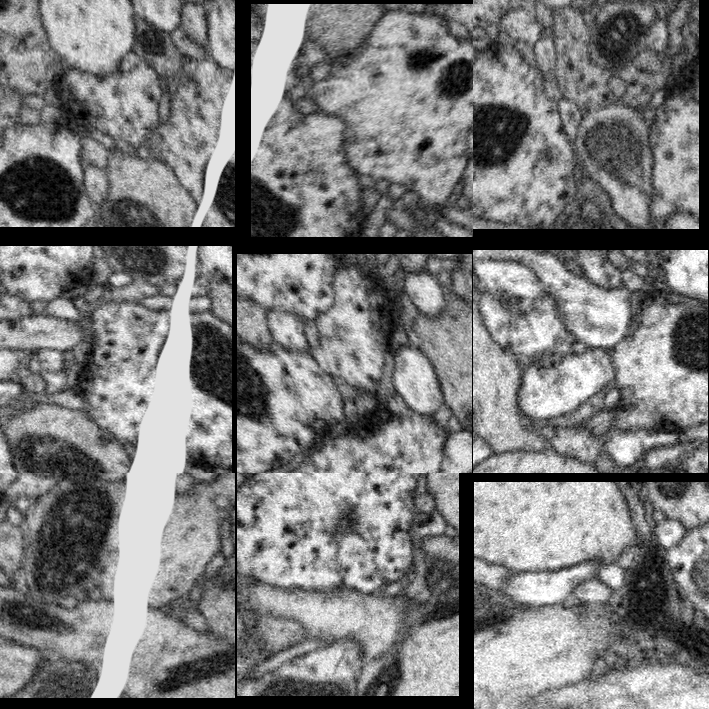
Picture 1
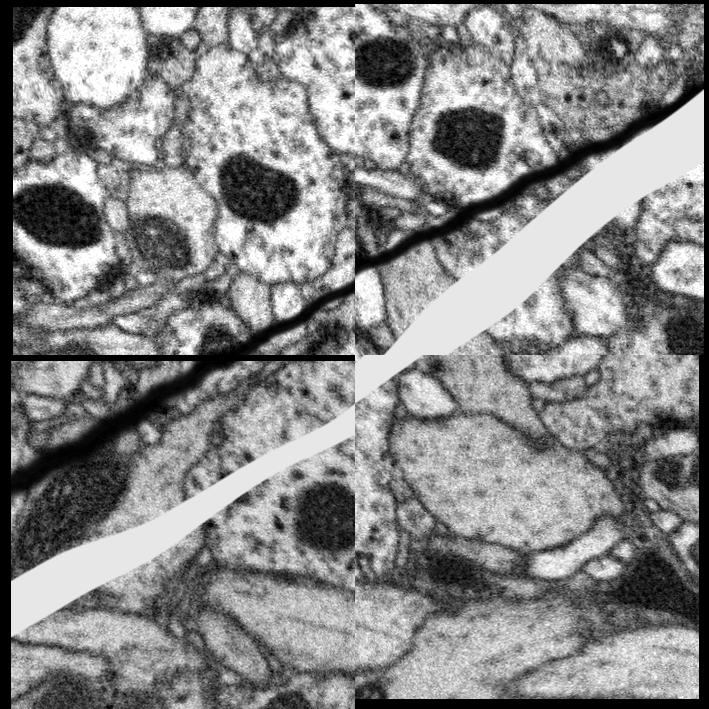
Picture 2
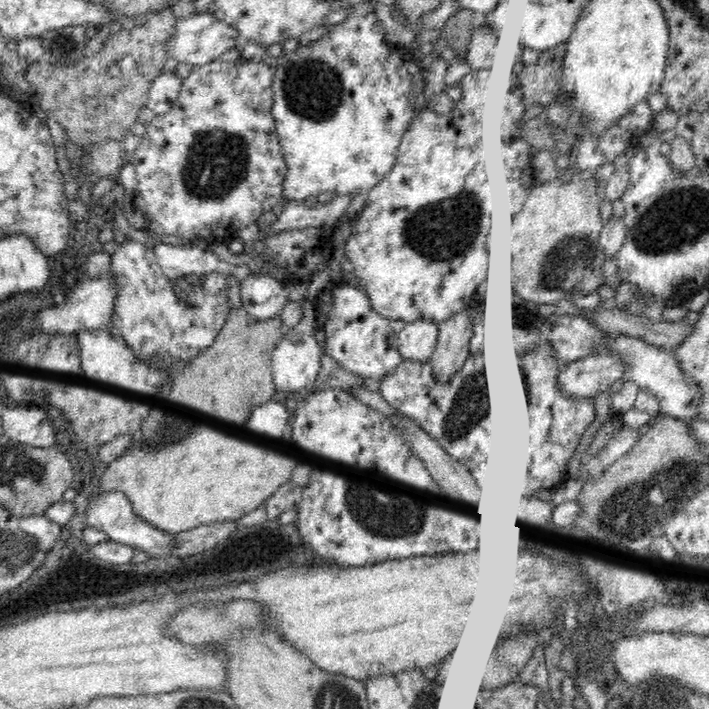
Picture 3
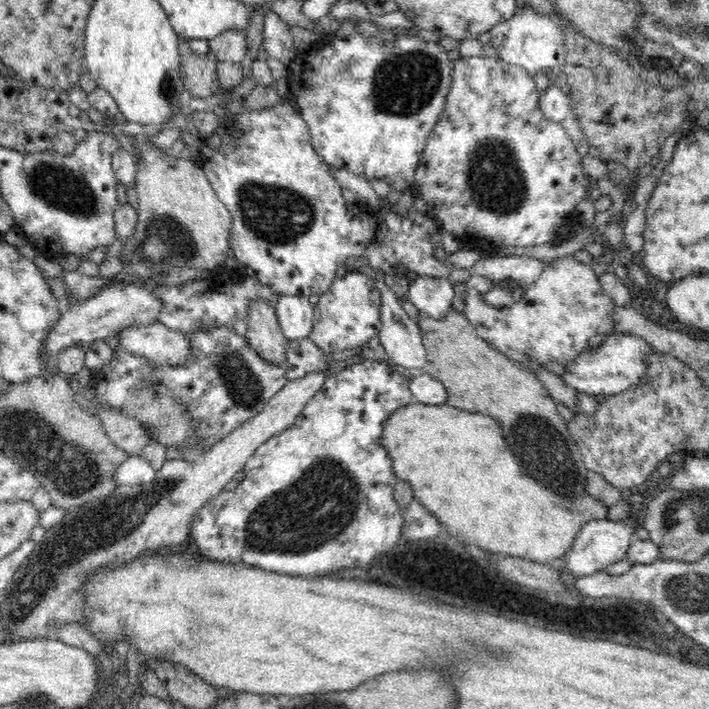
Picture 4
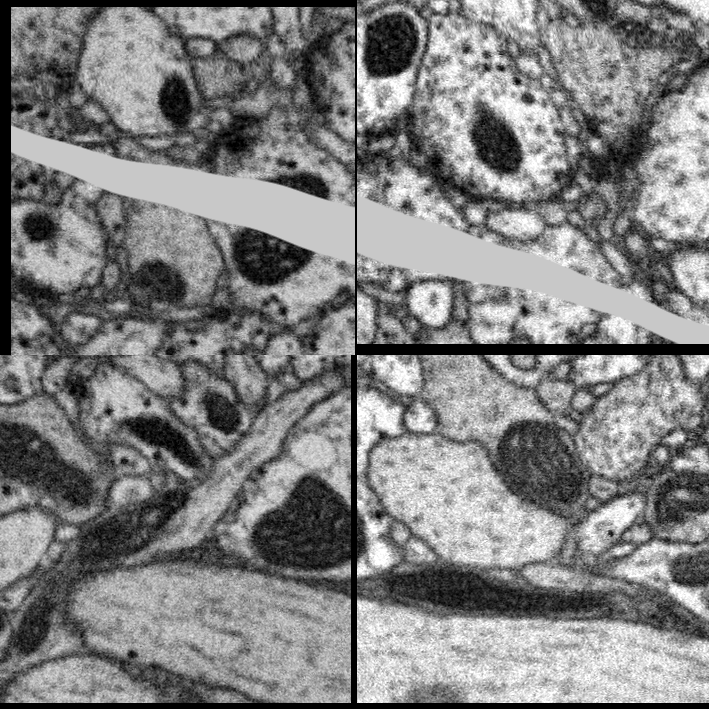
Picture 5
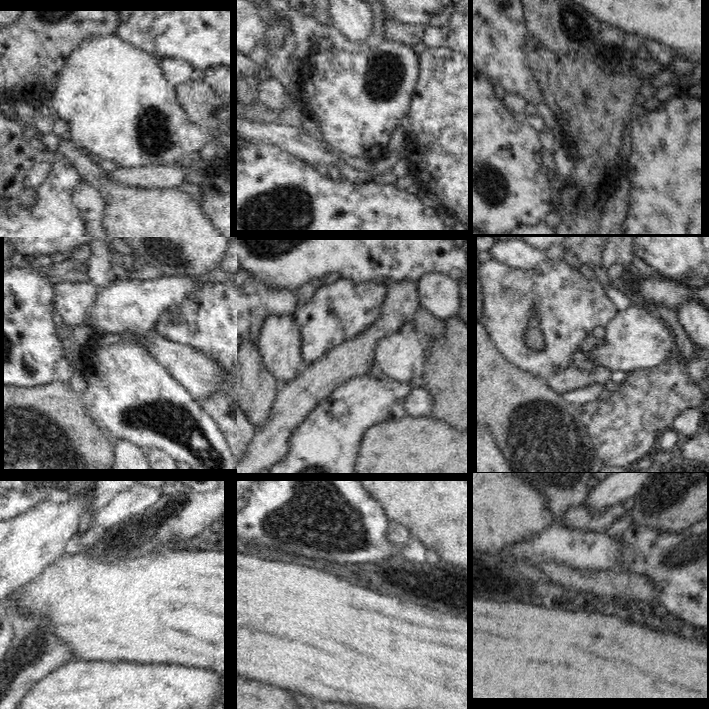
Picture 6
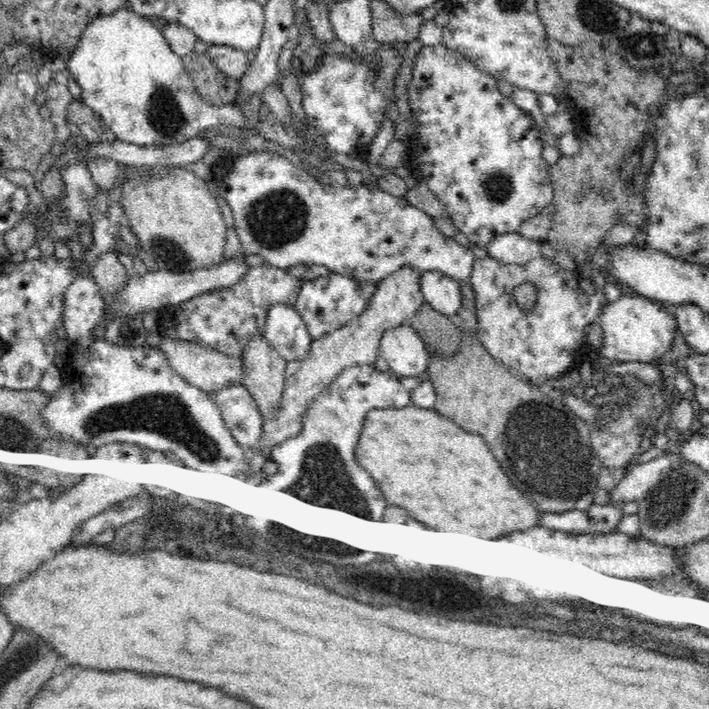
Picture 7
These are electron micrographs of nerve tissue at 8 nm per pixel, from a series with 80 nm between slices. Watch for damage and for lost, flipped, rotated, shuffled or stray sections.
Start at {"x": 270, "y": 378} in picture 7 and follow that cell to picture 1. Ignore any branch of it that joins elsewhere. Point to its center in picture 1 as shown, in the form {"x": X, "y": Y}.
{"x": 249, "y": 320}

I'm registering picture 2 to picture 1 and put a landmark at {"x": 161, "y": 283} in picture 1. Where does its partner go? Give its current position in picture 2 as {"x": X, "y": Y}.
{"x": 188, "y": 274}

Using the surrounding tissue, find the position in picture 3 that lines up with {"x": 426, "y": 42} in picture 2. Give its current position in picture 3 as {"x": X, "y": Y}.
{"x": 271, "y": 62}

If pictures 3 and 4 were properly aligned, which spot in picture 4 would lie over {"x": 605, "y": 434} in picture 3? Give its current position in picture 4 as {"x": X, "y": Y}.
{"x": 116, "y": 393}

